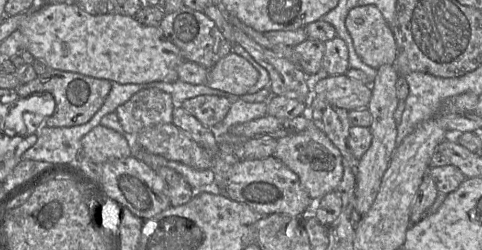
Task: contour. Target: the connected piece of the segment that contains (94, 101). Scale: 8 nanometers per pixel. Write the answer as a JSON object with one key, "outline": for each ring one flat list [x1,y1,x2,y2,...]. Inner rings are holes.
{"outline":[[50,69,29,83,21,84,16,93,19,97,28,97,38,93,50,93,55,100,55,111,49,116,45,125,49,127,72,127,89,122,102,107,112,83,109,80,97,79,83,74]]}

